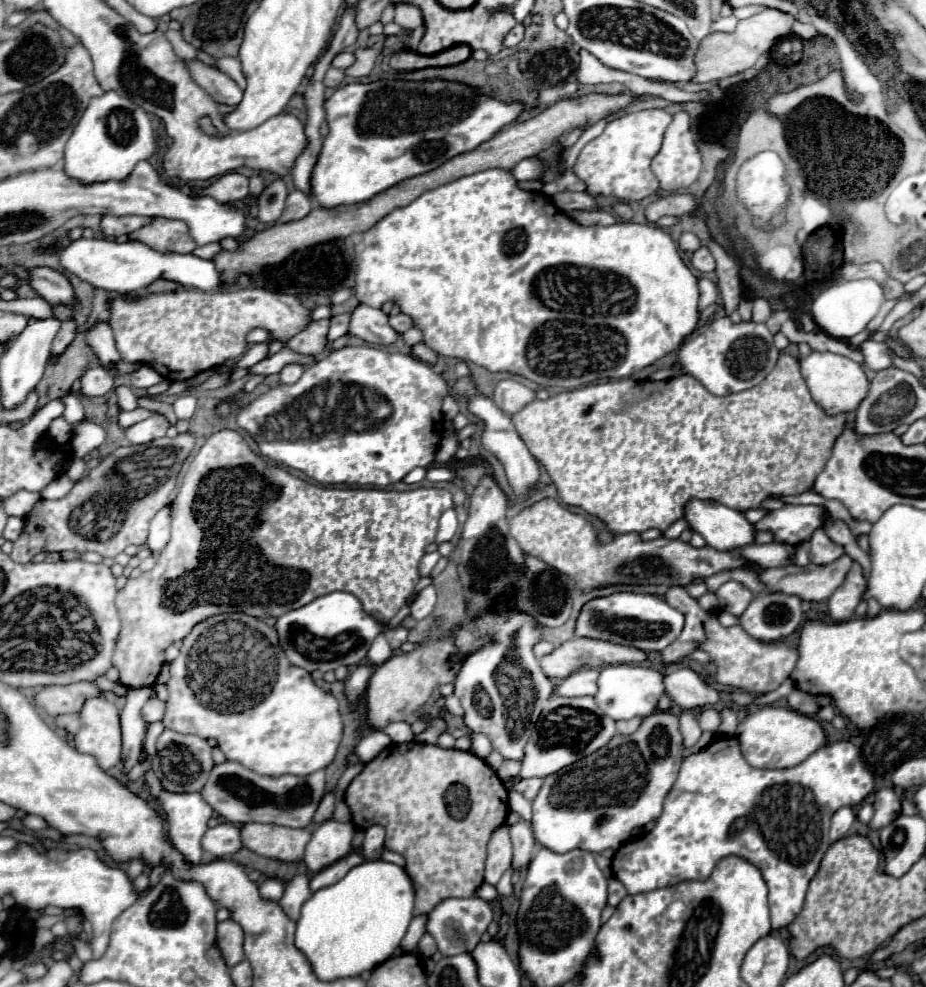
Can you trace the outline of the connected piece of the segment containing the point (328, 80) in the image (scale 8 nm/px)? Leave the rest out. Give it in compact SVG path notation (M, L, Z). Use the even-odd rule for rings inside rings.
M329 67L329 71L325 73L323 83L325 83L325 87L339 87L339 85L341 85L341 81L343 81L343 77L345 77L345 71L343 71L343 69Z

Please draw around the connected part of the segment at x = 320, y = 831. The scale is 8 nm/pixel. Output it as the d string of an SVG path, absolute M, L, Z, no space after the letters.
M329 819L315 827L311 841L305 849L305 865L311 873L317 873L341 857L349 855L351 851L351 839L355 835L355 829L351 823L339 823L335 819Z

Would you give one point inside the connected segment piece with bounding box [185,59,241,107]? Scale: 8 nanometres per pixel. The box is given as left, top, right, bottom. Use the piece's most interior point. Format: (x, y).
(218, 85)

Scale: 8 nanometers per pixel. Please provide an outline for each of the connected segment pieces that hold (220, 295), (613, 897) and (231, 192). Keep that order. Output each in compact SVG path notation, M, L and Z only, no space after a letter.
M249 289L249 291L165 291L165 293L131 293L129 297L127 295L115 295L111 299L111 319L109 319L109 325L115 333L115 347L121 355L121 359L129 361L129 363L145 363L149 367L153 367L161 377L169 379L169 381L187 381L195 375L199 375L201 371L207 371L207 369L213 369L213 367L219 367L219 365L225 365L225 361L237 361L243 351L247 349L247 341L245 341L245 335L253 329L253 327L261 327L265 331L269 331L269 335L273 337L273 341L281 341L283 345L295 337L297 333L301 333L303 329L307 329L311 325L311 309L307 309L295 295L285 295L285 293L271 293L271 291L265 291L265 289Z
M615 877L609 879L609 905L613 905L613 907L619 905L619 901L621 901L625 895L627 895L627 891L625 891L623 883L617 881Z
M229 173L229 175L219 177L211 187L201 188L195 185L191 186L191 197L207 194L215 197L221 203L245 199L245 195L249 195L249 179L239 175L239 173Z

